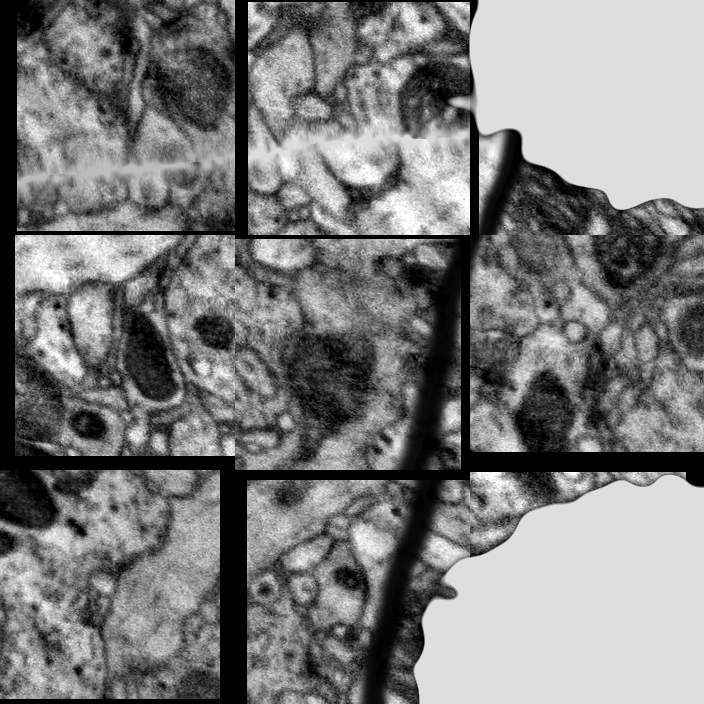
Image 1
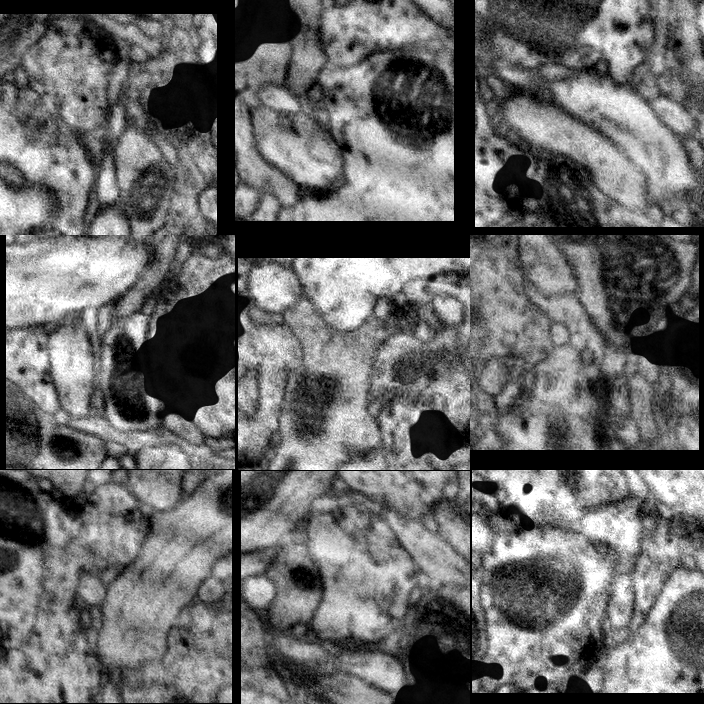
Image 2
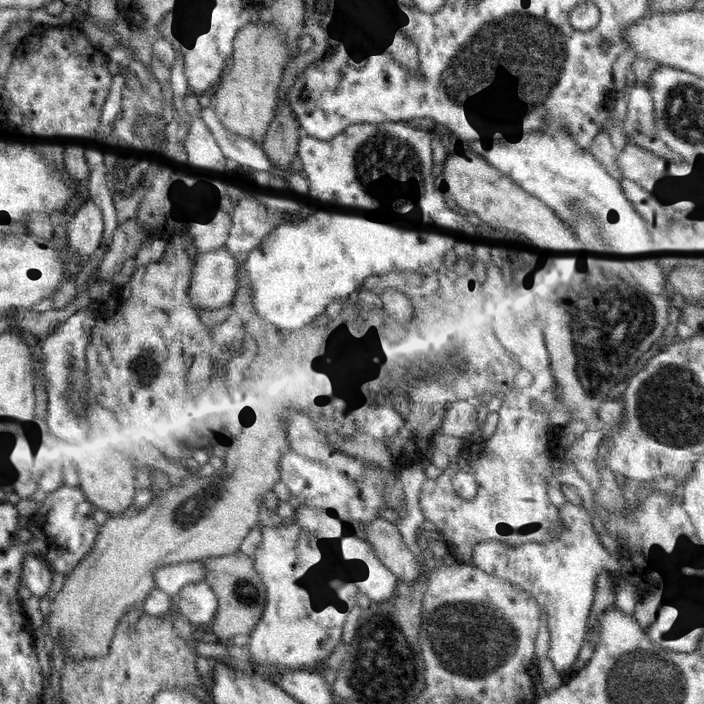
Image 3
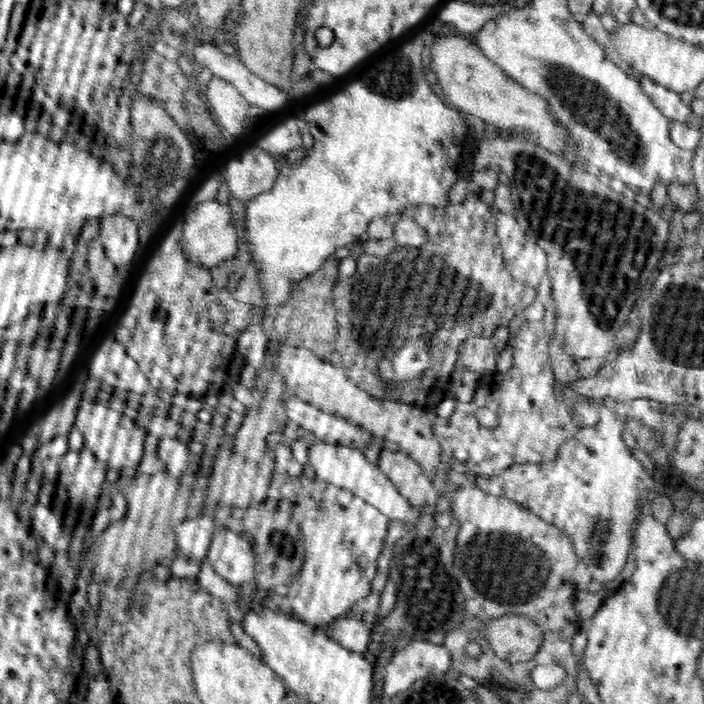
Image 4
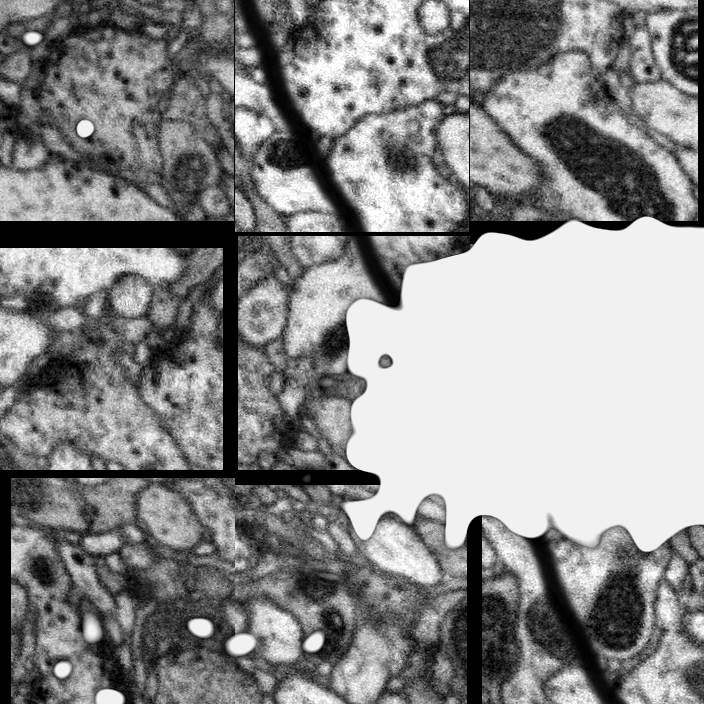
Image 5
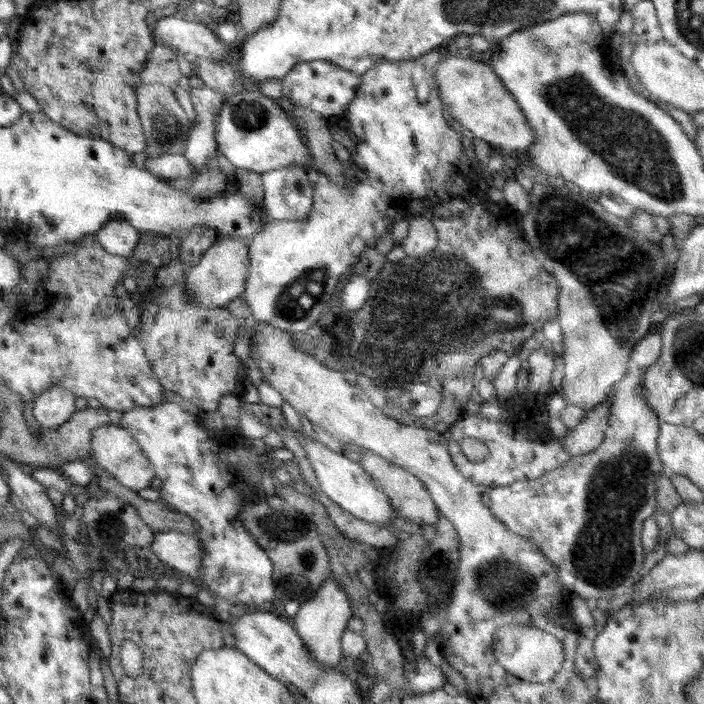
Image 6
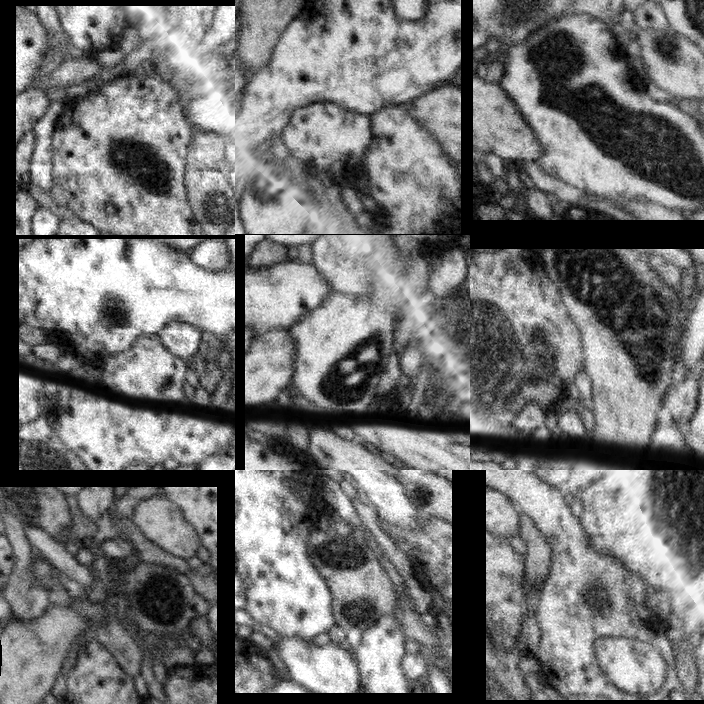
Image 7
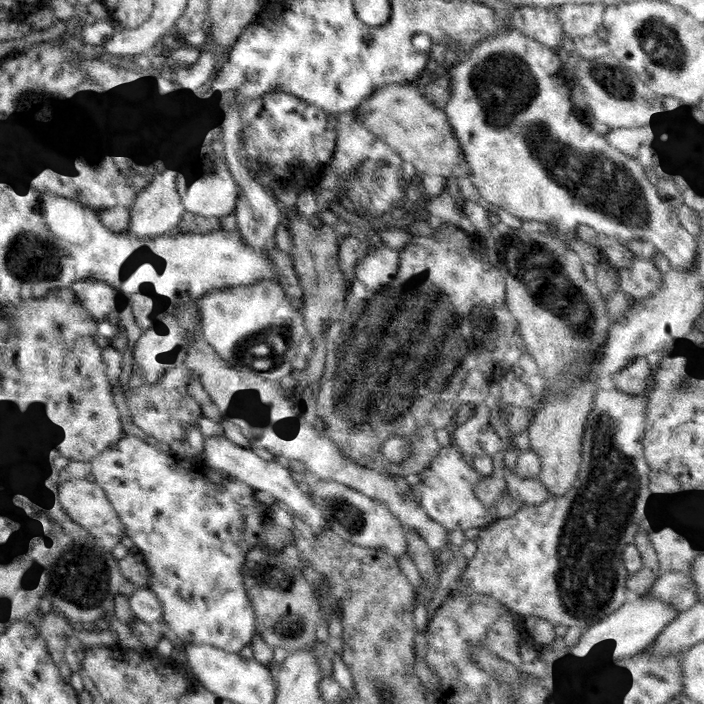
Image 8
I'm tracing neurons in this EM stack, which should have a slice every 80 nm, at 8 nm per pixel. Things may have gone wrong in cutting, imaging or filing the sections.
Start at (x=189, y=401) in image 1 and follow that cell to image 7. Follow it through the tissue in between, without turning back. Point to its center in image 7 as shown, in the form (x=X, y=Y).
(x=162, y=522)

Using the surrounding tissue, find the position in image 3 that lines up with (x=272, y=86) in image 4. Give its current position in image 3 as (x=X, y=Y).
(x=245, y=137)

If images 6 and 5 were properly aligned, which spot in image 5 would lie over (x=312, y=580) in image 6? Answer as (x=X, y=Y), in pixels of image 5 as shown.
(x=345, y=640)

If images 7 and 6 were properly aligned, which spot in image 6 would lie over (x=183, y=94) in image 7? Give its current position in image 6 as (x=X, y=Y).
(x=144, y=10)

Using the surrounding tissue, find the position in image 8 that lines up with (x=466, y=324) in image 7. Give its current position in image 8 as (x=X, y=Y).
(x=399, y=322)

